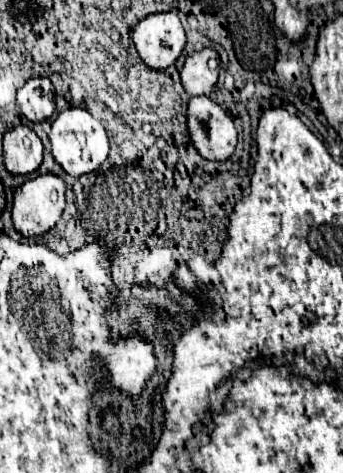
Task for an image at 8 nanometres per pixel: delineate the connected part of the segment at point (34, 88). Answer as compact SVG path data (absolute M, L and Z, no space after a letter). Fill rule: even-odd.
M31 78L17 90L17 106L29 122L45 122L55 112L55 88L47 78Z

